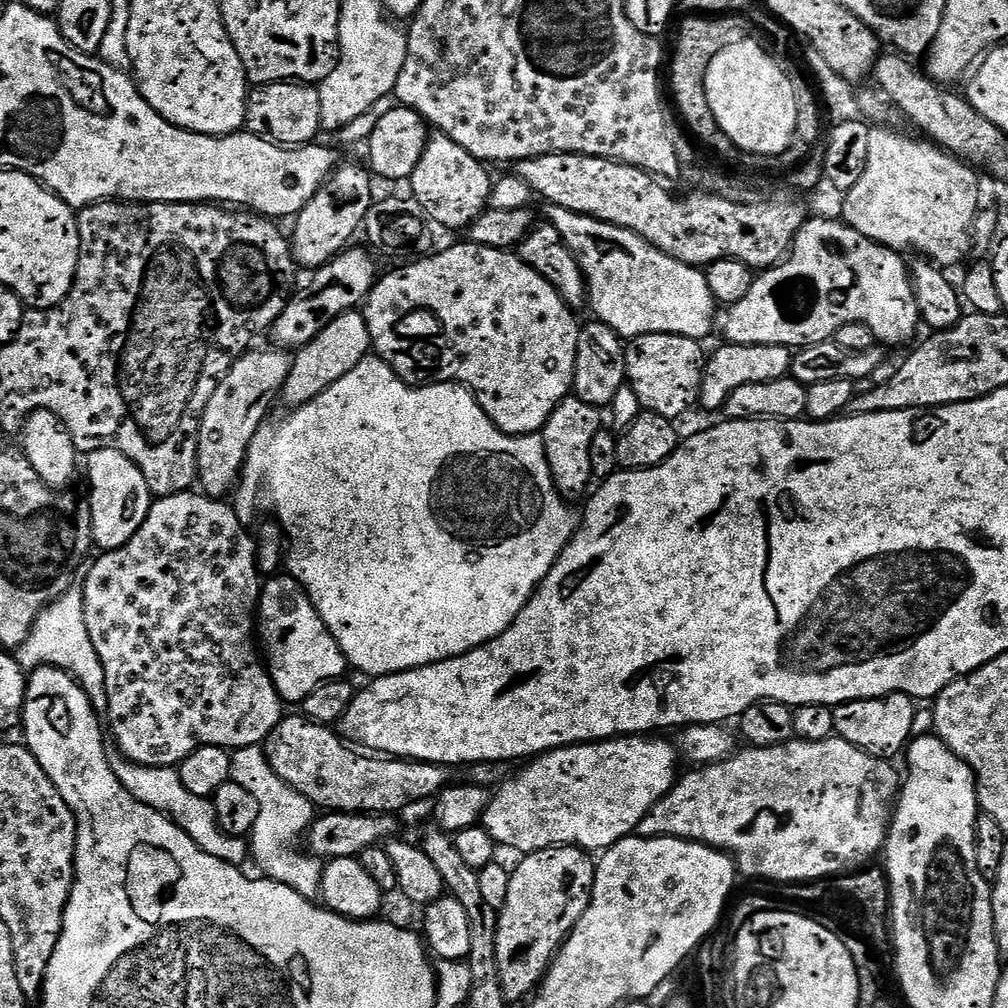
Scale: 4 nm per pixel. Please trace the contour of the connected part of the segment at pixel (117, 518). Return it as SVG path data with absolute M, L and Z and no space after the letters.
M103 448L91 453L88 460L88 484L92 487L92 542L97 549L121 548L138 534L138 526L146 522L146 514L152 508L152 491L146 486L146 478L130 458L118 450Z

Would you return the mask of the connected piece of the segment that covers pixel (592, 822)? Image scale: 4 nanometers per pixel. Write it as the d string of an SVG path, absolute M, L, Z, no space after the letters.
M637 734L635 736L602 740L591 744L570 744L566 748L553 748L551 752L540 753L531 762L525 763L523 765L525 768L521 772L513 771L508 779L492 792L492 801L490 802L490 806L484 811L482 827L496 839L497 845L501 849L513 848L514 851L520 852L519 854L537 852L543 848L559 848L561 844L571 844L585 850L593 850L592 848L607 850L613 848L617 842L633 835L639 829L642 818L646 818L648 811L675 786L678 779L678 771L676 772L676 756L678 760L677 745L673 741L671 744L668 740L652 739L656 738Z

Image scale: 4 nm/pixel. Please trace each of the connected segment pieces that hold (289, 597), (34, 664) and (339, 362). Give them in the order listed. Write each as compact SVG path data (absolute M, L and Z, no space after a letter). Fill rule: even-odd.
M276 574L263 581L258 605L258 644L281 701L299 705L310 690L345 675L346 661L338 642L334 642L318 610L293 576Z
M83 587L68 588L66 594L62 594L59 600L43 608L26 642L22 642L22 646L15 649L14 655L20 667L25 670L61 668L80 683L82 690L86 690L97 713L107 713L106 674L104 664L98 658L98 650L94 650L94 642L90 642L90 634L86 630Z
M349 310L338 314L334 322L327 324L309 344L292 356L292 369L282 389L282 400L292 404L288 406L309 404L314 398L318 398L318 394L334 386L334 382L350 374L350 370L354 370L354 366L358 366L358 362L369 355L371 348L372 339L363 311Z

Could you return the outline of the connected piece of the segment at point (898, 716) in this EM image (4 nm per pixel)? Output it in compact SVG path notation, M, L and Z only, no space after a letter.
M892 692L888 696L851 700L832 708L834 714L834 733L839 739L858 746L866 754L879 760L895 761L896 755L903 753L913 739L914 714L918 704L915 699L901 692Z

